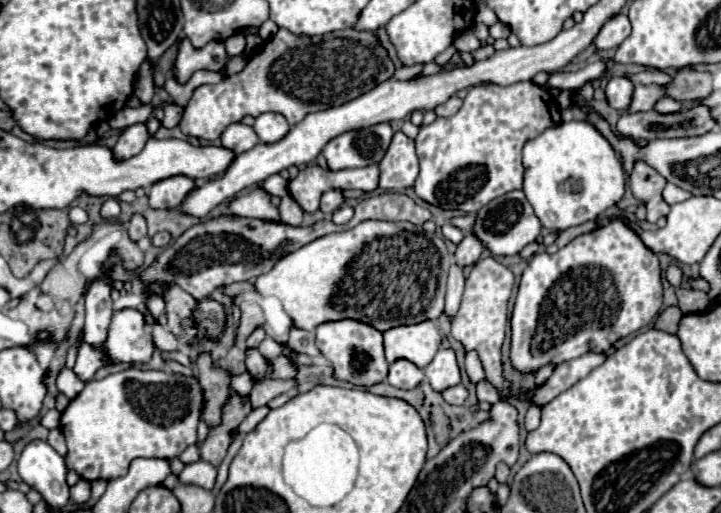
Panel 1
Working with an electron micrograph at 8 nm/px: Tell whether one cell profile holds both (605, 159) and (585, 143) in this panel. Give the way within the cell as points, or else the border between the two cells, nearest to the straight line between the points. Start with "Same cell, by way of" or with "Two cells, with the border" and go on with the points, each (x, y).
Same cell, by way of (599, 149)

